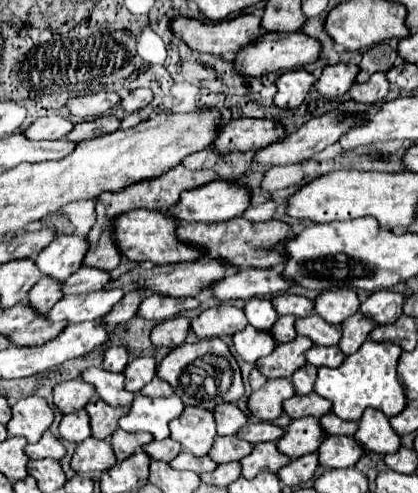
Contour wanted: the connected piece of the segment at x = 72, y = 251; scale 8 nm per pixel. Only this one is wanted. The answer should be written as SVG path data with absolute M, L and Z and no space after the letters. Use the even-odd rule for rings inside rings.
M59 233L35 259L39 271L43 275L55 277L59 281L65 281L69 275L73 275L81 265L83 265L83 255L87 253L87 237L79 237L79 235L65 235Z

